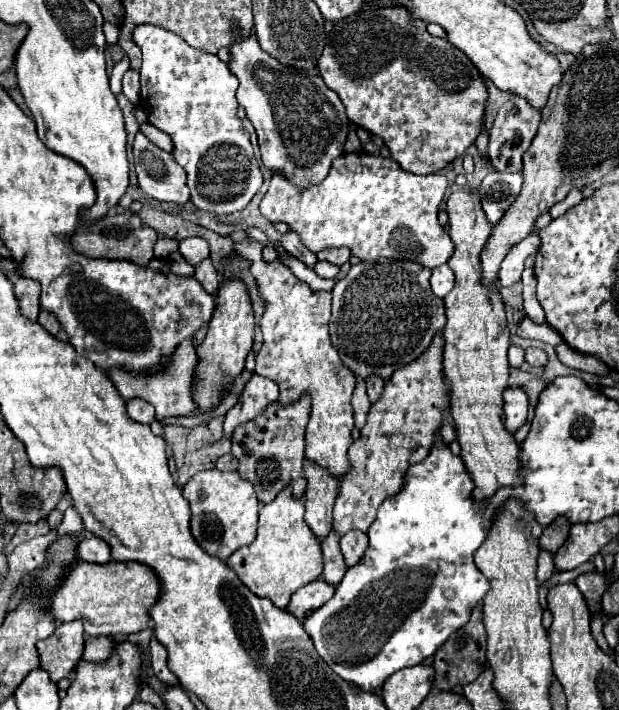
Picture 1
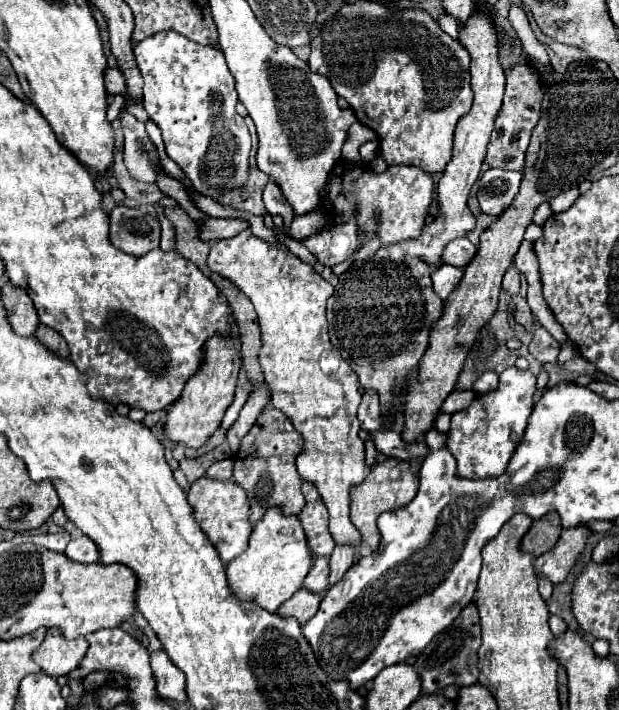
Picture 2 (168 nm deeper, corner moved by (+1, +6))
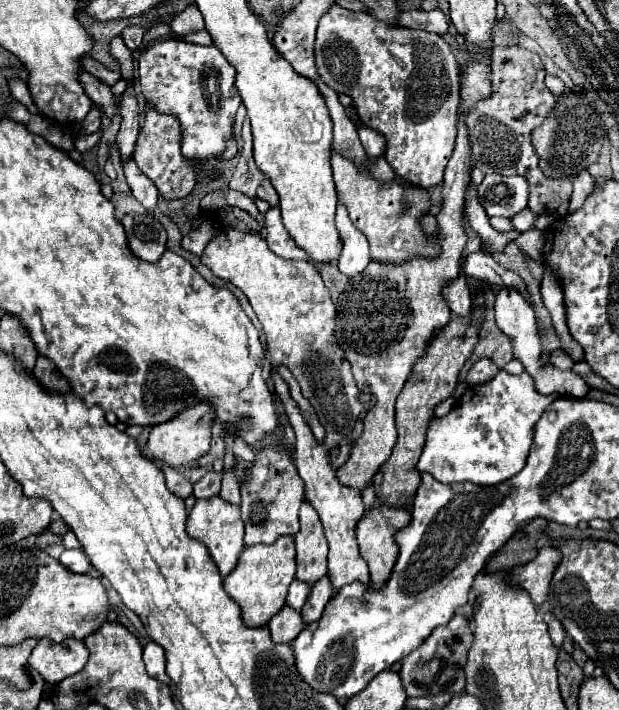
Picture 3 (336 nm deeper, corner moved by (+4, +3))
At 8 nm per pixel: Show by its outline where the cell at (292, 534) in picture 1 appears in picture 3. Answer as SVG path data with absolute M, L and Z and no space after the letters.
M280 537L272 545L246 547L238 559L236 569L224 579L224 589L240 605L242 621L246 627L264 627L284 607L284 599L294 577L296 577L294 539Z

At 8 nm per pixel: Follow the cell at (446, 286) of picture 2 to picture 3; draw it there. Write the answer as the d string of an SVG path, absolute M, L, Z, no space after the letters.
M458 277L456 281L448 283L444 287L444 299L448 301L448 307L452 309L452 313L460 315L460 317L468 317L470 309L472 309L472 297L468 291L468 285L462 277Z

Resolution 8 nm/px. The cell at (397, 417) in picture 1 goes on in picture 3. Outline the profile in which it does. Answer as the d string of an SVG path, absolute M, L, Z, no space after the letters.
M376 505L372 509L366 511L366 515L362 517L362 521L356 527L356 537L358 537L358 545L360 545L360 555L362 559L368 563L370 569L370 577L374 587L380 591L384 587L384 583L388 581L388 575L392 573L392 567L398 559L398 547L394 541L396 531L400 531L404 525L410 523L410 513L406 509L400 507L386 507L386 505Z

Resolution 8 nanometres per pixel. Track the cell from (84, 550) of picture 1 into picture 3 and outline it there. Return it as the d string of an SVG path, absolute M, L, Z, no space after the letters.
M66 549L60 555L60 563L74 573L88 573L90 571L90 561L82 549Z

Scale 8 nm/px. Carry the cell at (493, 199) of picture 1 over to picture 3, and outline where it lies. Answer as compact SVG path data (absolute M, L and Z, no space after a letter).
M486 175L478 195L488 217L514 217L528 207L528 181L516 175Z

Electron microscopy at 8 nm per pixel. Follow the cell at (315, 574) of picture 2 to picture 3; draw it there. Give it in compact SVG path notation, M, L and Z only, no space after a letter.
M296 579L296 581L290 585L288 597L286 597L286 605L292 607L292 609L296 609L296 611L300 611L300 607L306 603L308 595L310 595L310 585Z

